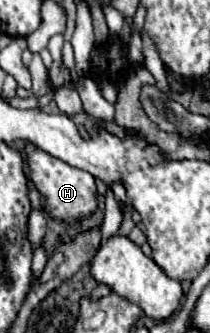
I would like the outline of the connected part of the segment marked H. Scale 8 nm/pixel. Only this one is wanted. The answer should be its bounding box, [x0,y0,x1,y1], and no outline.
[23,143,99,223]

